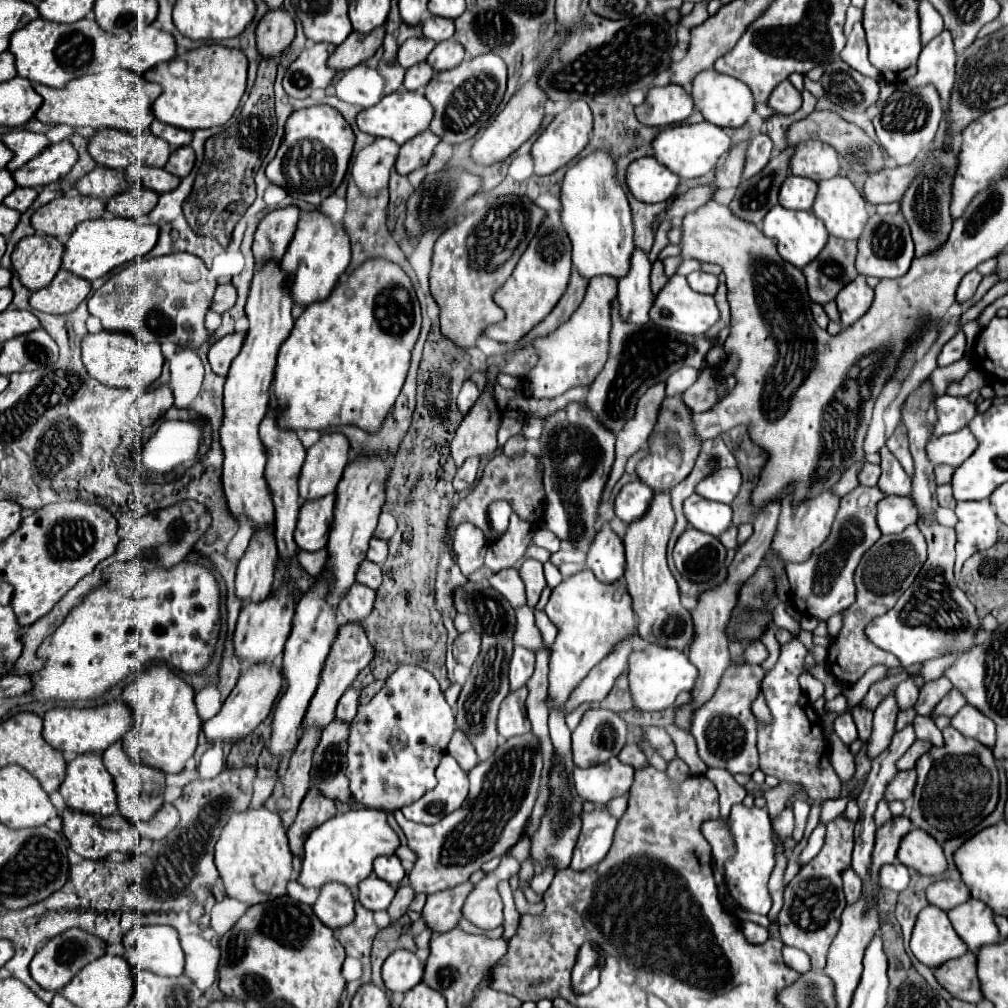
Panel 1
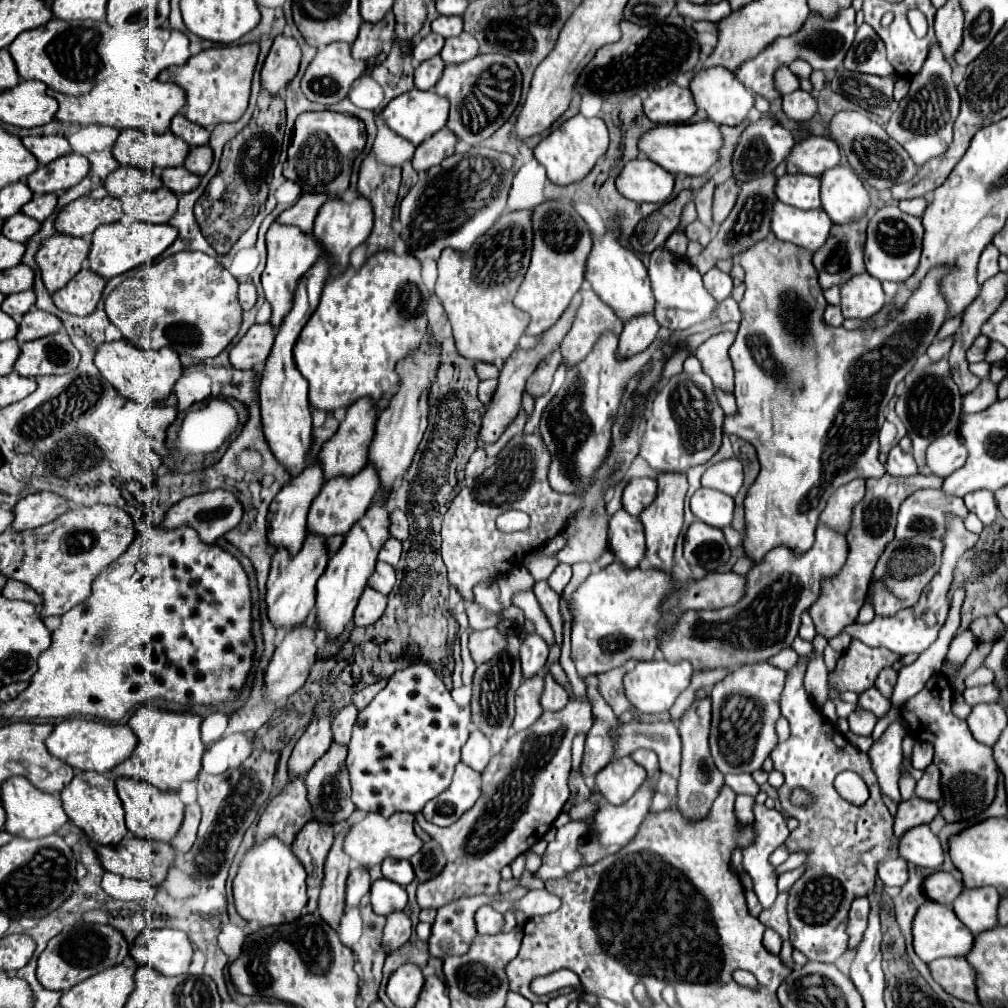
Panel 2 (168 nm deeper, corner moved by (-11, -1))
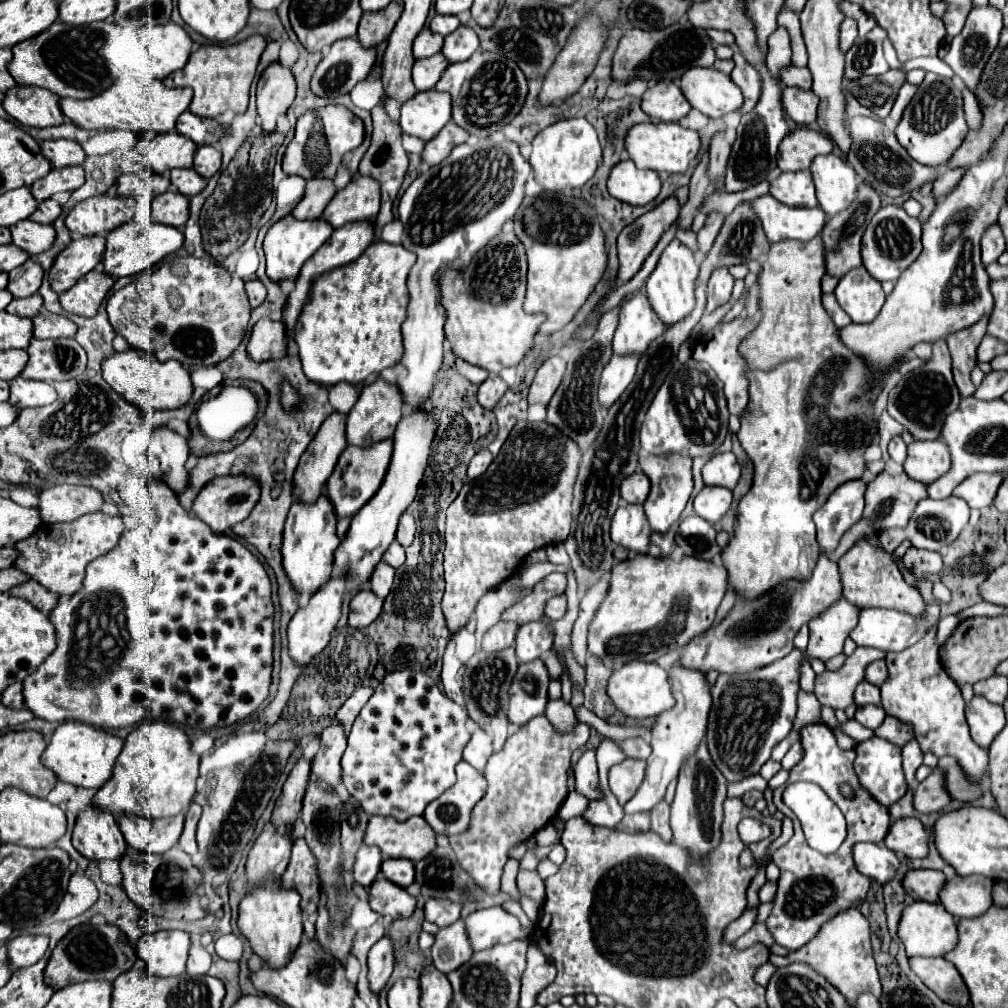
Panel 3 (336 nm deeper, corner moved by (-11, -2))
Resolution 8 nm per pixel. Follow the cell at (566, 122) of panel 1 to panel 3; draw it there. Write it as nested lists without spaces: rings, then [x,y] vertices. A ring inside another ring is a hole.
[[[582,117],[558,121],[552,127],[546,127],[544,131],[540,131],[540,135],[536,135],[536,139],[532,141],[530,165],[534,169],[534,179],[546,191],[582,187],[596,173],[600,159],[602,159],[602,147],[600,147],[598,135],[596,135],[594,127]]]

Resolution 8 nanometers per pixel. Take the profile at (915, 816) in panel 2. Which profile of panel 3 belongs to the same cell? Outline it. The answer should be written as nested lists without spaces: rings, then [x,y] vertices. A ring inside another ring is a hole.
[[[936,767],[914,791],[914,807],[922,813],[942,811],[950,799],[948,791],[944,791],[944,771],[940,771],[940,767]]]

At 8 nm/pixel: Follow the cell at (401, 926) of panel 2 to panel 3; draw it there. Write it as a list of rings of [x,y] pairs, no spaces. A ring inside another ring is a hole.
[[[382,937],[376,947],[370,949],[368,953],[368,981],[370,981],[370,991],[378,995],[390,979],[394,967],[394,949],[390,937]]]

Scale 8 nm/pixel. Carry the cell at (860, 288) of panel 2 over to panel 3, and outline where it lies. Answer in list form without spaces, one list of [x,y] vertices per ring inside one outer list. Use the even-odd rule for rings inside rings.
[[[864,267],[848,271],[834,289],[834,295],[854,323],[874,321],[886,299],[882,285]]]

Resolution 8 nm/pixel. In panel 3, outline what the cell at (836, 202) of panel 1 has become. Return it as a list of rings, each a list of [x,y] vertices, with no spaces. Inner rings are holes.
[[[818,155],[814,159],[814,185],[820,207],[826,215],[846,209],[856,197],[856,173],[838,155]]]

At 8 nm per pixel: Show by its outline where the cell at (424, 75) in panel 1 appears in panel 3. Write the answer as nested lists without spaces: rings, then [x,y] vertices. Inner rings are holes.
[[[436,53],[434,57],[428,59],[416,59],[412,67],[412,79],[418,91],[430,91],[438,79],[442,77],[444,69],[450,65],[448,59],[444,59],[442,53]]]

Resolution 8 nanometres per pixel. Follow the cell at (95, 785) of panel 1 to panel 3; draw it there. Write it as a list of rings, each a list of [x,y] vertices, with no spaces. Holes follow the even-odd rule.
[[[88,805],[86,811],[78,815],[72,833],[72,845],[76,847],[76,851],[80,851],[80,855],[92,861],[118,861],[128,847],[124,843],[114,815],[104,813],[92,805]]]

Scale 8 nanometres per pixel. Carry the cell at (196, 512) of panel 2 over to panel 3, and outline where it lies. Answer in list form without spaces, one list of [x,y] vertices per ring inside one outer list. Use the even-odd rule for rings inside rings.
[[[226,475],[226,477],[216,477],[212,479],[196,497],[194,503],[194,515],[198,515],[206,525],[210,525],[214,531],[226,531],[230,527],[234,527],[236,523],[244,521],[252,507],[258,503],[260,499],[260,485],[258,479],[254,477],[246,477],[246,475]]]

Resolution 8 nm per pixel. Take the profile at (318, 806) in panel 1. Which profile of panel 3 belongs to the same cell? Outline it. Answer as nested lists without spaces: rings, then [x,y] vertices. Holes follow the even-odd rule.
[[[298,837],[294,841],[292,859],[288,863],[286,873],[282,875],[282,887],[288,887],[288,889],[294,889],[300,893],[302,913],[306,913],[306,915],[316,913],[318,899],[320,899],[318,869],[316,869],[316,859],[302,837]]]

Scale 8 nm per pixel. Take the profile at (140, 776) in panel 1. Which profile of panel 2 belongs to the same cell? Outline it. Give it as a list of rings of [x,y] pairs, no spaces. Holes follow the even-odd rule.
[[[116,778],[116,790],[124,804],[126,826],[134,836],[140,836],[146,840],[168,842],[178,832],[182,818],[184,818],[184,804],[180,802],[178,792],[162,792],[134,778]]]

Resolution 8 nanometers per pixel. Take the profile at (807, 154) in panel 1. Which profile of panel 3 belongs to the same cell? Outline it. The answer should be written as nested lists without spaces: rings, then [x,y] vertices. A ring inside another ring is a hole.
[[[800,127],[790,131],[778,147],[778,167],[782,171],[808,169],[816,155],[832,153],[834,143],[820,131]]]

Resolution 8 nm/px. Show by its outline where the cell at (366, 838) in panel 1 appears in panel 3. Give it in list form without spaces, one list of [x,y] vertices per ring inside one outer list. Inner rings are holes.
[[[370,817],[366,845],[378,845],[384,859],[410,859],[418,861],[430,855],[436,847],[436,833],[424,817],[410,817],[408,821],[396,821],[392,817]]]

